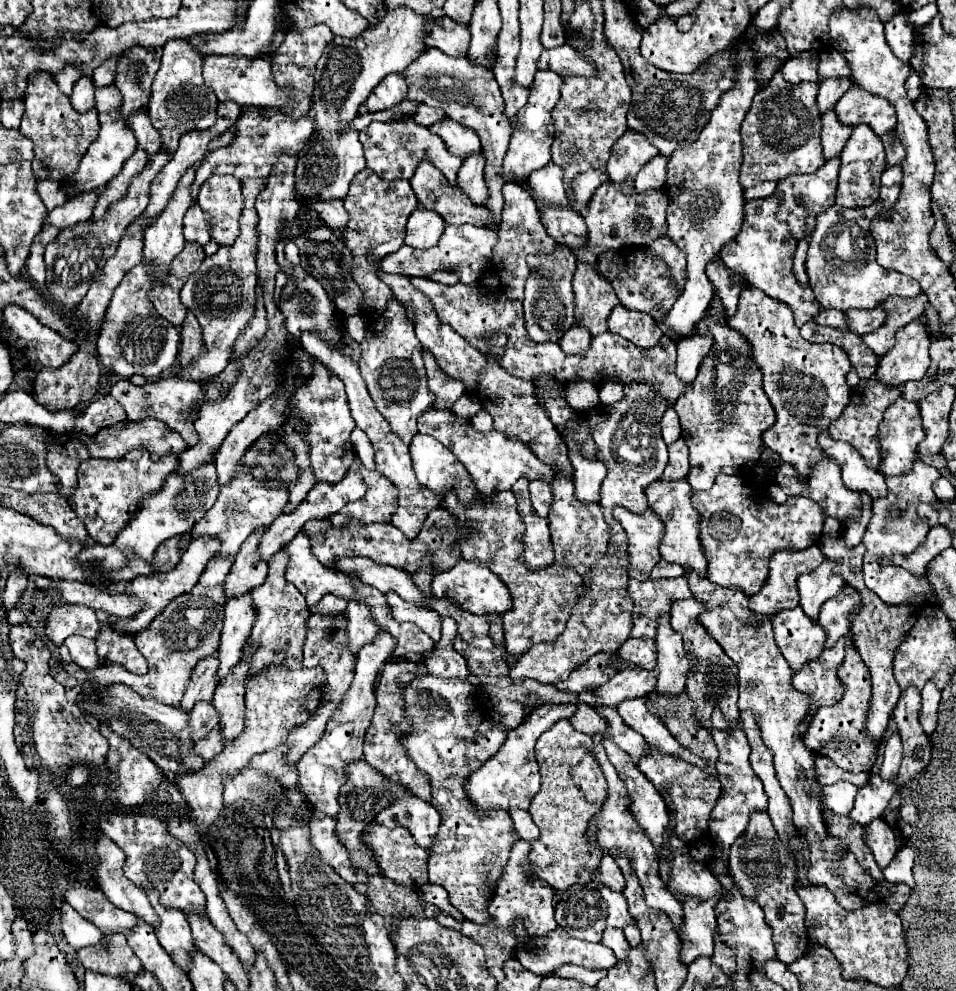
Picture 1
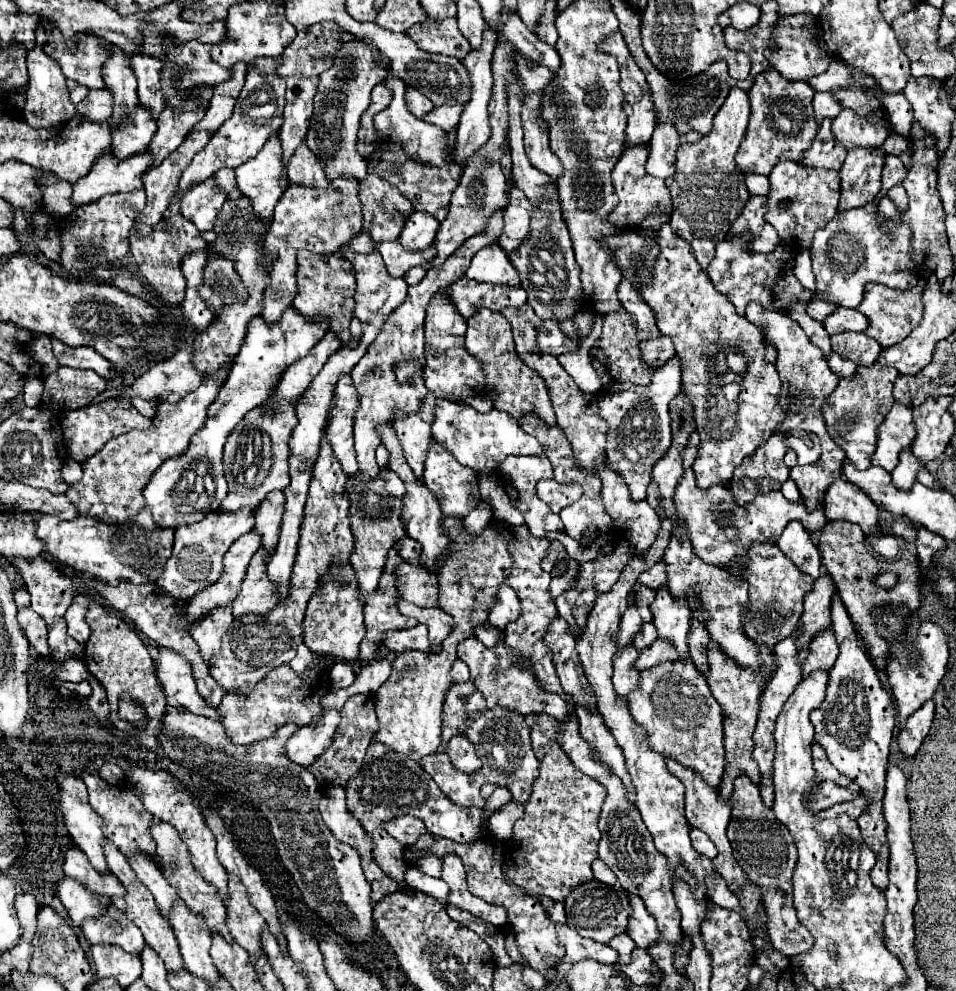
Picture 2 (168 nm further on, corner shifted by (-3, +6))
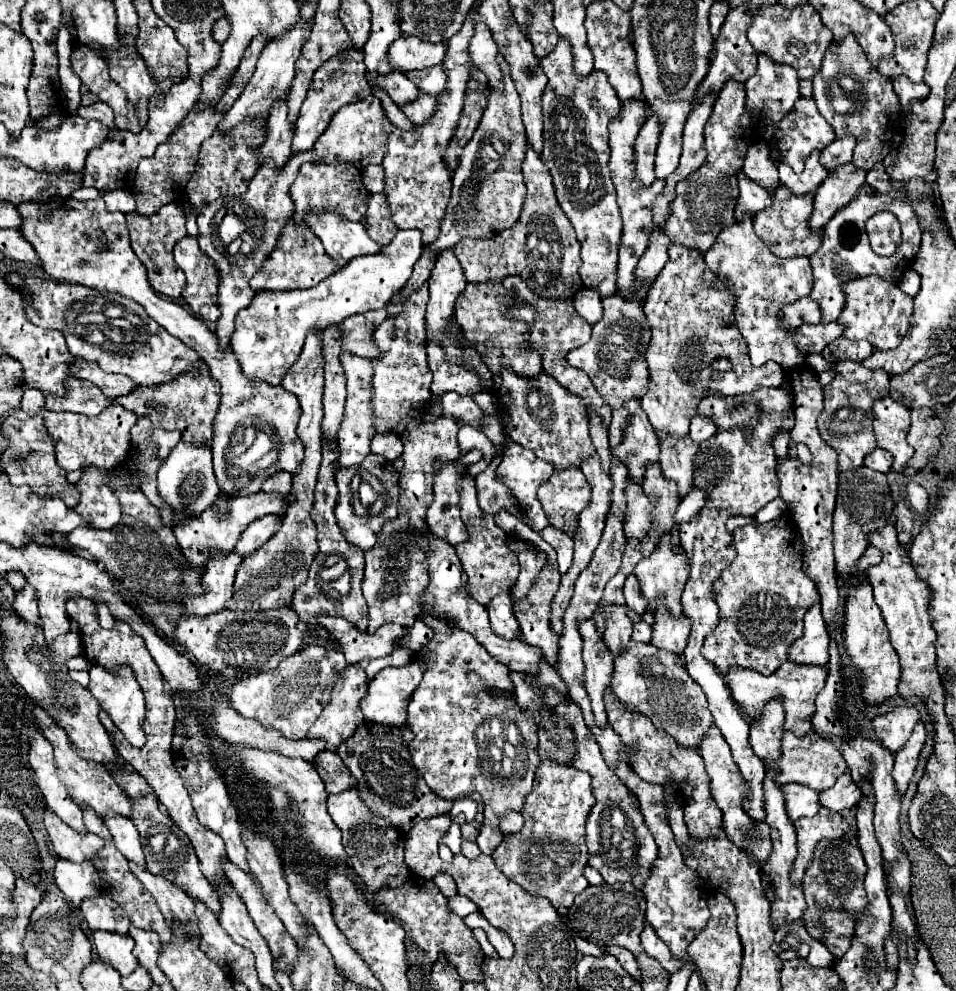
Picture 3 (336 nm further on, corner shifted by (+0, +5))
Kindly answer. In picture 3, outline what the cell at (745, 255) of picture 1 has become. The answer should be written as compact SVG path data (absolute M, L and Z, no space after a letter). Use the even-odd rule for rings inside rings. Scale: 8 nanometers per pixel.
M738 173L738 187L740 187L740 197L738 197L736 211L734 211L736 219L740 219L740 215L744 213L756 215L758 211L772 205L772 195L764 191L760 185L752 183L750 179L744 179L742 173Z

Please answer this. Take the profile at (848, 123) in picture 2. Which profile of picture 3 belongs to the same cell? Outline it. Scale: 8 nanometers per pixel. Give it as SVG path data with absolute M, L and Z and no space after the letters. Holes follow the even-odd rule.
M846 135L846 137L836 137L820 155L820 161L832 171L832 167L838 167L840 163L850 163L852 161L852 151L856 147L856 137Z

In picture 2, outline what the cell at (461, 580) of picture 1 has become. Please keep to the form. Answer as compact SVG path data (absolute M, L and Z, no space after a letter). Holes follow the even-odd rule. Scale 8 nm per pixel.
M501 584L495 598L495 606L489 612L489 624L499 630L505 630L507 622L513 622L515 618L519 618L519 614L521 614L521 606L515 590L507 584Z

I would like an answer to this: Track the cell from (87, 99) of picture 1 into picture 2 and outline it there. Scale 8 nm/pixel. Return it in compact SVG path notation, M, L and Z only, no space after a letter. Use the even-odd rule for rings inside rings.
M89 90L87 98L77 104L77 112L93 122L111 118L111 94L107 90Z

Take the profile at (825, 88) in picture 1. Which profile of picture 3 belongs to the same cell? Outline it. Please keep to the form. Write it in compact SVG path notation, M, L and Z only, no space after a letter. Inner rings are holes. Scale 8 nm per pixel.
M800 97L792 115L784 115L784 123L780 123L780 161L802 171L804 159L812 151L824 149L832 139L834 131L820 115L816 101Z

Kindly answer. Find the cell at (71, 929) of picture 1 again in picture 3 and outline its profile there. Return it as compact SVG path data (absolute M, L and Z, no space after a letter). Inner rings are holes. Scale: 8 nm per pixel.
M60 859L54 867L54 881L74 907L80 907L84 899L100 895L100 875L92 863L78 865Z

